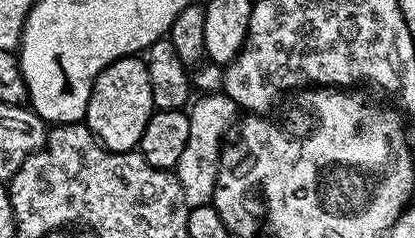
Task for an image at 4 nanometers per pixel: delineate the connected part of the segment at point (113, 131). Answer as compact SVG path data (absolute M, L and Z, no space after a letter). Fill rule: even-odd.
M126 56L113 62L95 79L85 106L87 129L96 140L111 152L130 152L138 149L141 134L153 111L153 94L149 86L147 65L139 56Z

